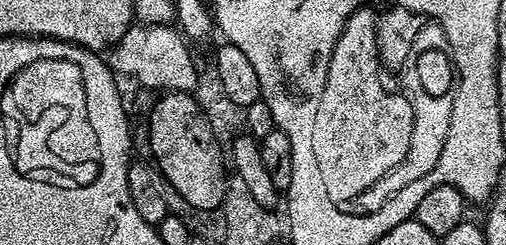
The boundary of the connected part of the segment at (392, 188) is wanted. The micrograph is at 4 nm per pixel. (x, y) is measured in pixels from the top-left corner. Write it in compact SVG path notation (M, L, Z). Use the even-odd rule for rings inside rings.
M448 82L446 94L428 94L425 90L420 90L420 102L414 102L414 129L412 129L412 142L408 145L405 163L401 164L398 171L385 176L382 181L368 186L364 194L358 195L357 199L351 200L344 206L345 211L352 212L356 216L365 216L380 210L389 196L404 190L408 182L416 182L416 178L424 178L424 174L428 174L428 170L436 166L441 151L444 150L444 141L448 138L448 122L452 118L452 102L454 101L454 90L457 87L458 82Z

